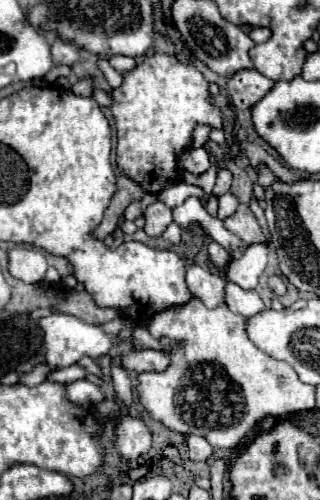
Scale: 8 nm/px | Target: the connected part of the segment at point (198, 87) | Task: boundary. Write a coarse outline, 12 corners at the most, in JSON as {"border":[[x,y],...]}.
{"border":[[152,54],[112,90],[116,160],[146,192],[178,180],[204,74]]}

